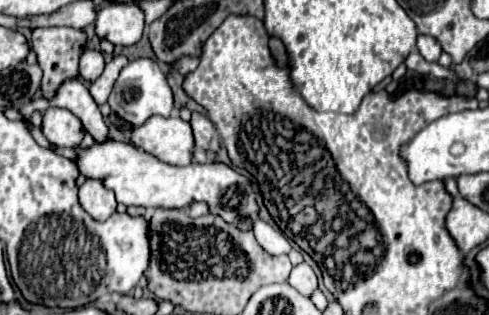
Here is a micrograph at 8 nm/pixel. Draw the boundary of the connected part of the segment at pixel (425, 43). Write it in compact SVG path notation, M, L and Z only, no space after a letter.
M418 36L418 50L428 62L436 62L442 54L442 46L438 46L438 40L430 36Z

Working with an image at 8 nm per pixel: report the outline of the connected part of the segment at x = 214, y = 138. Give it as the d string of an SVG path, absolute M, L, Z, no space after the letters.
M192 112L192 130L194 130L194 140L198 148L210 150L210 152L218 152L220 148L220 134L216 132L214 124L200 112Z

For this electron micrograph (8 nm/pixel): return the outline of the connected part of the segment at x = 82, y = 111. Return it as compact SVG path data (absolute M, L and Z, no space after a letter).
M66 80L62 86L58 86L54 98L40 98L25 104L20 108L20 112L25 120L29 120L34 111L44 111L51 106L58 106L58 108L66 108L72 114L76 114L86 132L90 132L94 136L94 140L104 142L108 140L108 128L104 124L104 118L100 114L98 104L94 102L94 98L90 96L88 88L78 80Z

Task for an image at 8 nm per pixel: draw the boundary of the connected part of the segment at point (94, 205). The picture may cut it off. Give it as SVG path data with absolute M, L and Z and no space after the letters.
M86 180L78 188L78 200L94 220L106 220L116 212L114 192L106 190L98 180Z

